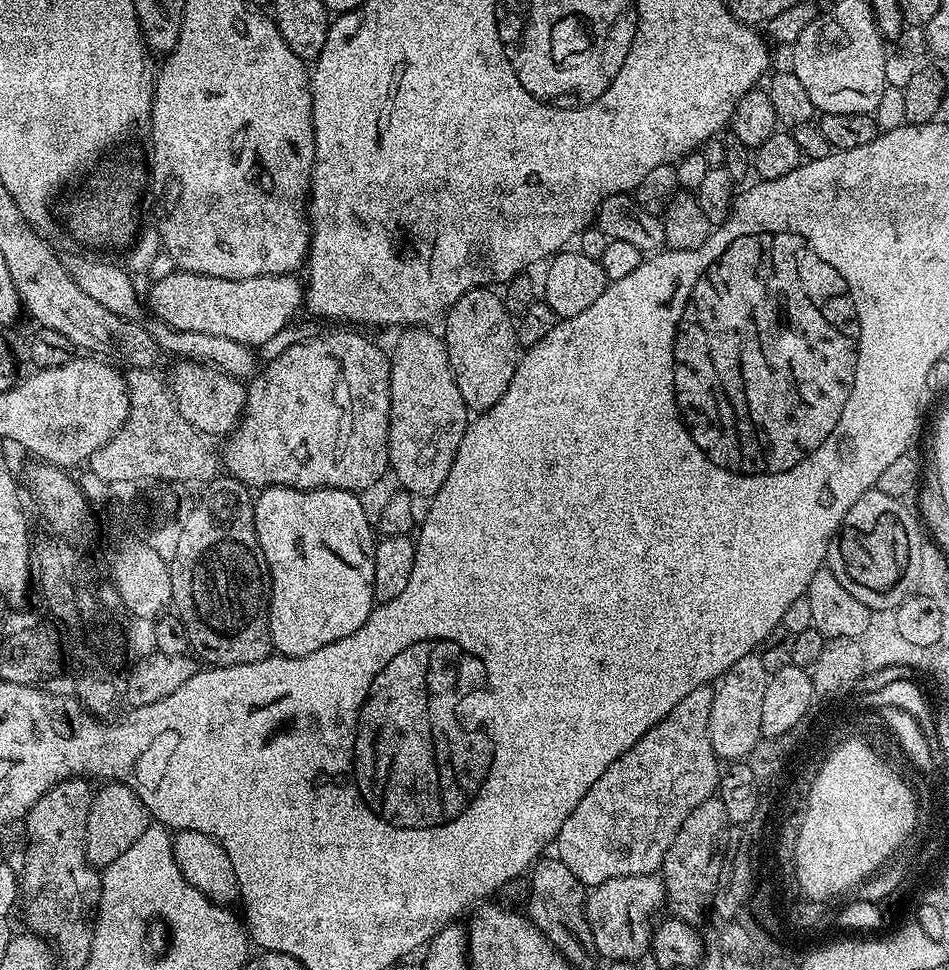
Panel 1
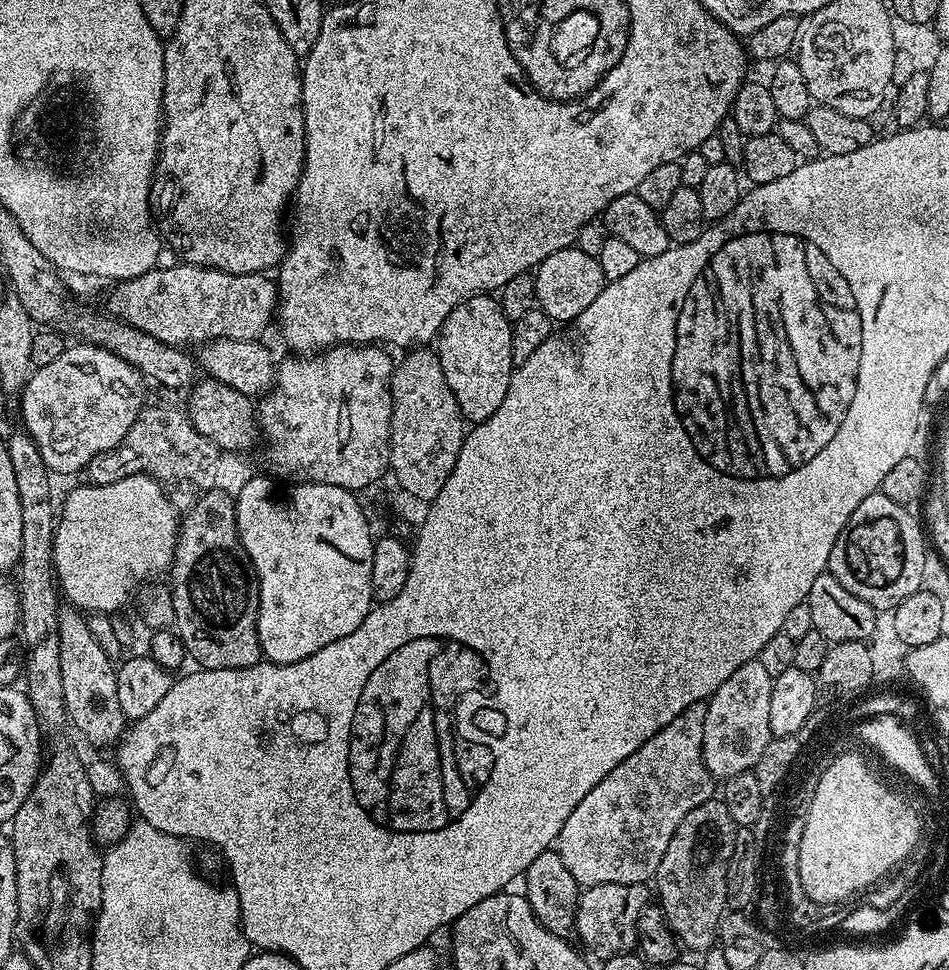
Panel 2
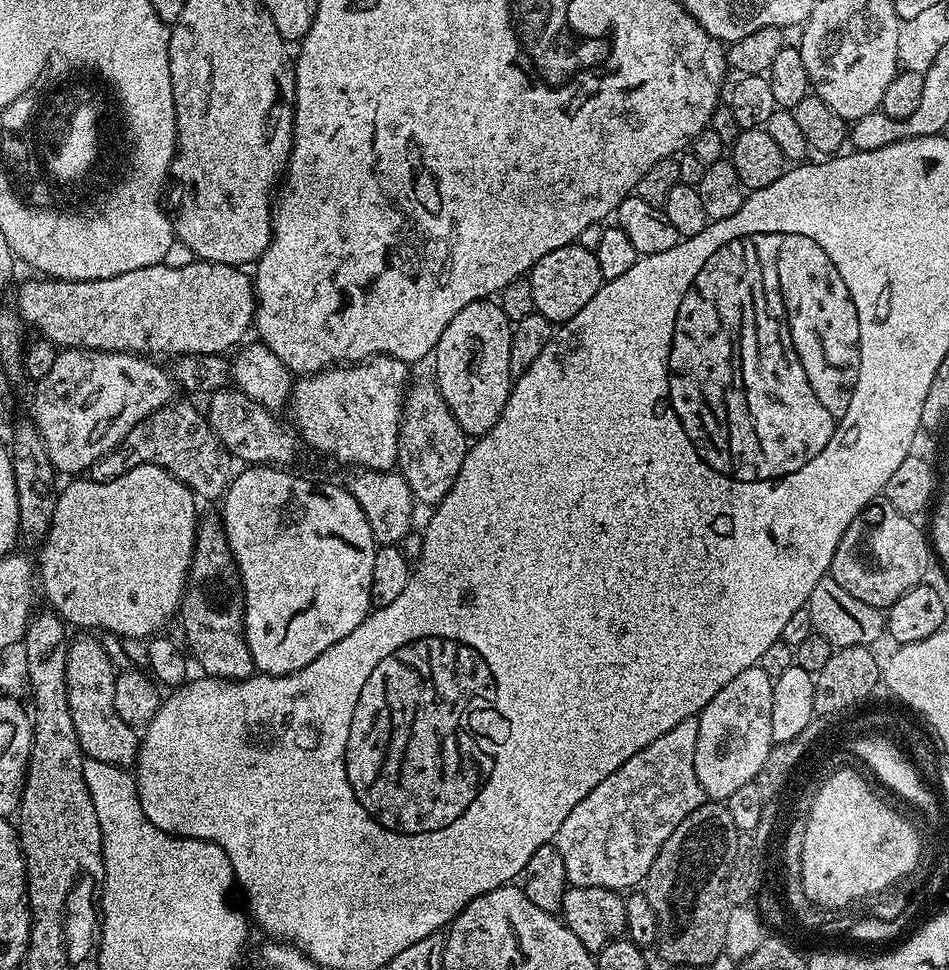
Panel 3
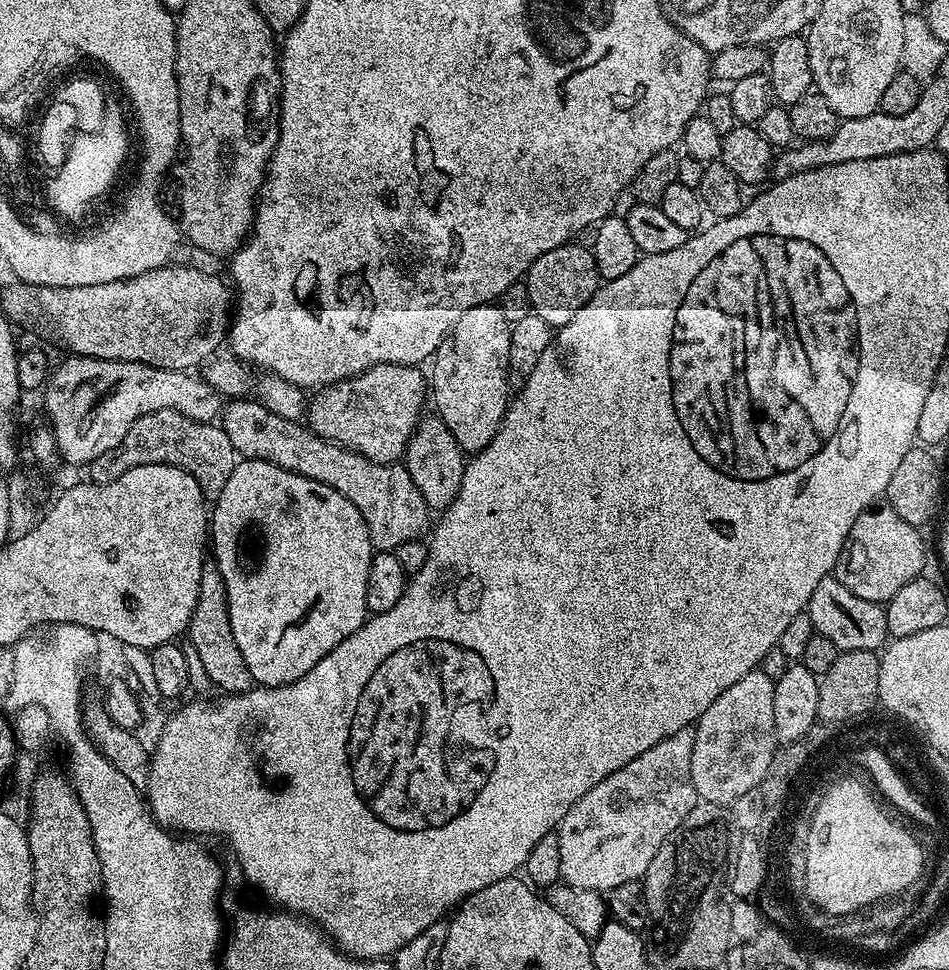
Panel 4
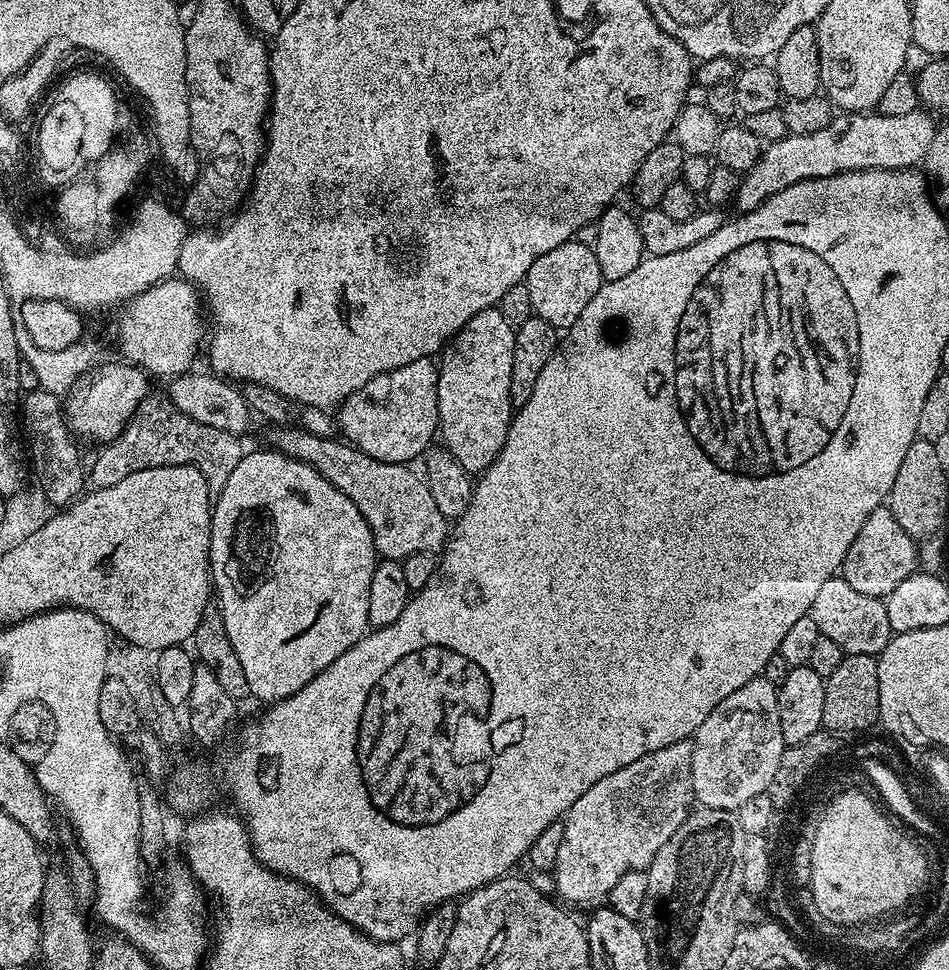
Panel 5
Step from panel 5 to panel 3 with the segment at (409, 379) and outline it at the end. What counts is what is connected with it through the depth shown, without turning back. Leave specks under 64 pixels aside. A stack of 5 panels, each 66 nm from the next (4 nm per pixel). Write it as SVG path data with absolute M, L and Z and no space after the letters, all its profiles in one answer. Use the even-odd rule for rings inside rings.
M374 356L347 366L325 368L293 383L290 399L292 420L301 441L324 456L333 456L340 464L356 464L357 469L390 472L397 467L401 405L409 387L409 365L393 356Z

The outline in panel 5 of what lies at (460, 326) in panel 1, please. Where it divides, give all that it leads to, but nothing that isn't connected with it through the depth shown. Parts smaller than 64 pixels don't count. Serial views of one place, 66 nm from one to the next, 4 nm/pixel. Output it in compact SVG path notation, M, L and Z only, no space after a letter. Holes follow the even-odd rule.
M499 307L487 308L460 328L439 357L438 436L444 439L443 447L449 455L469 474L485 472L499 458L512 425L510 370L514 370L515 337L515 327L502 318Z

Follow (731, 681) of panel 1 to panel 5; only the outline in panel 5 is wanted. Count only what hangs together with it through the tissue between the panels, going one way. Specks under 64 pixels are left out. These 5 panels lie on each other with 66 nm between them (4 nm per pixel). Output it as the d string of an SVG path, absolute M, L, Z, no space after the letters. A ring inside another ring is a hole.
M762 674L751 679L741 690L714 708L706 716L691 739L694 750L691 763L691 778L694 783L695 801L710 809L739 811L747 799L760 794L773 781L778 764L786 747L782 738L782 726L778 715L777 685L772 684Z

